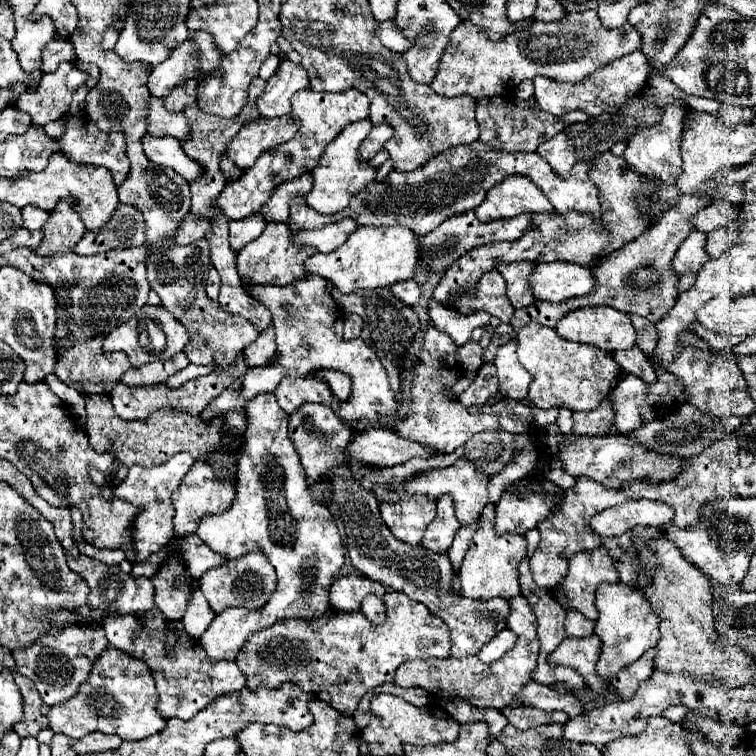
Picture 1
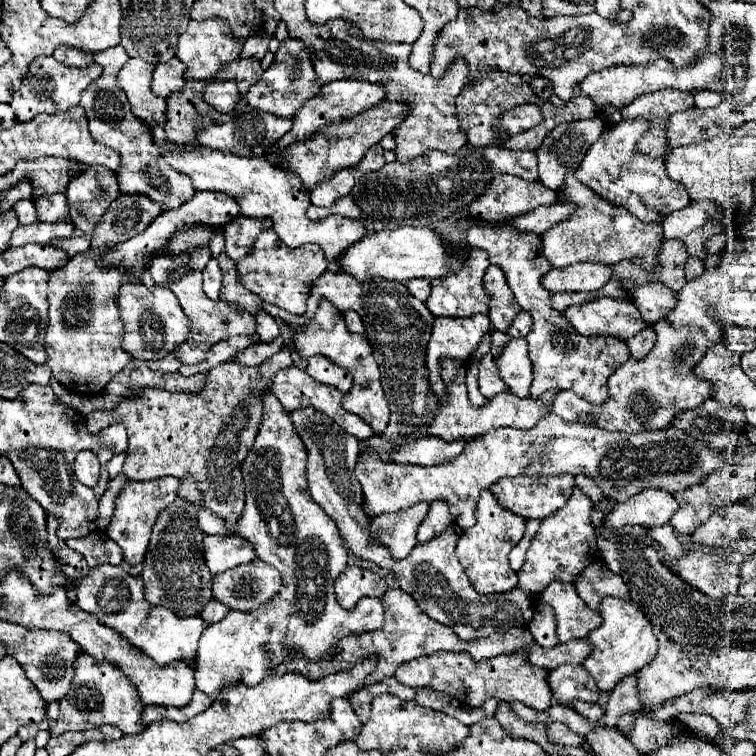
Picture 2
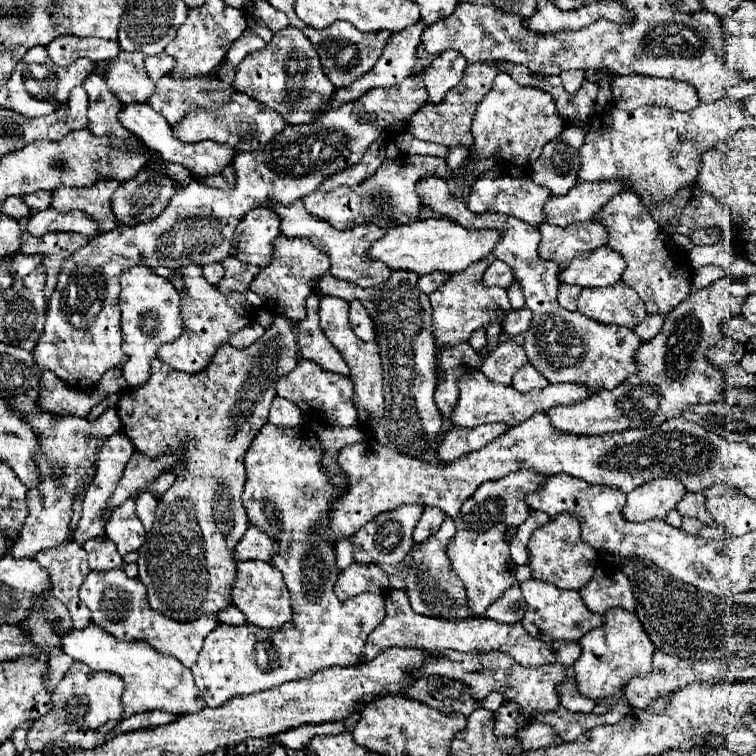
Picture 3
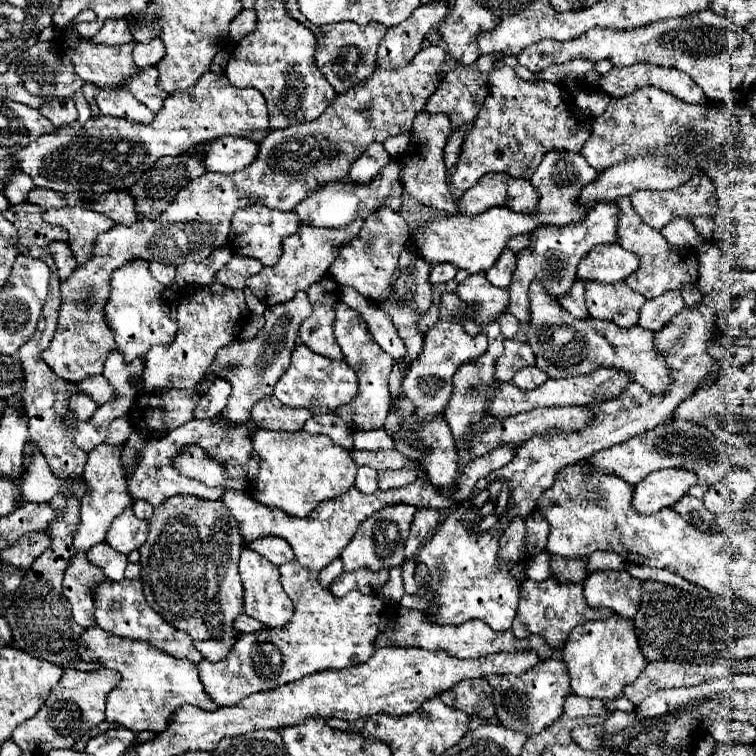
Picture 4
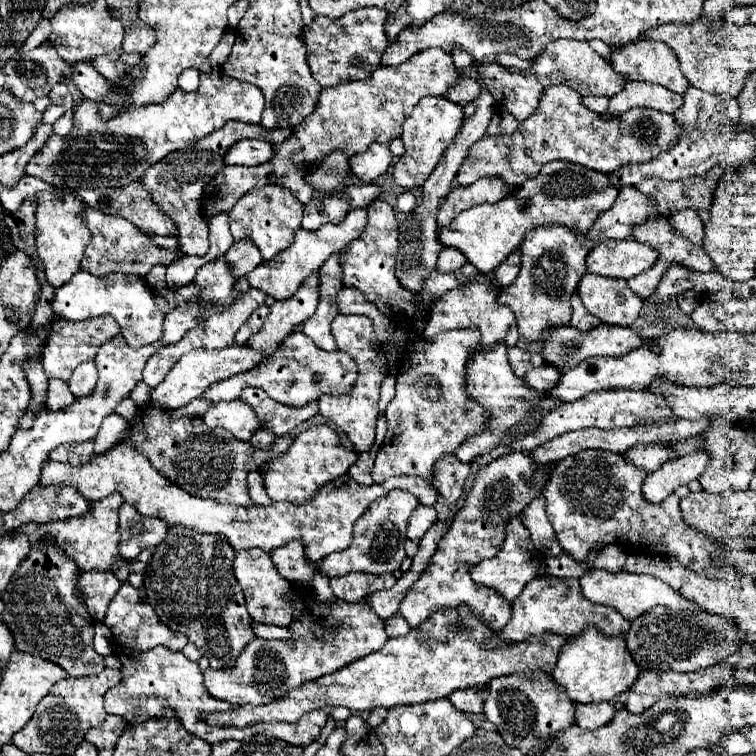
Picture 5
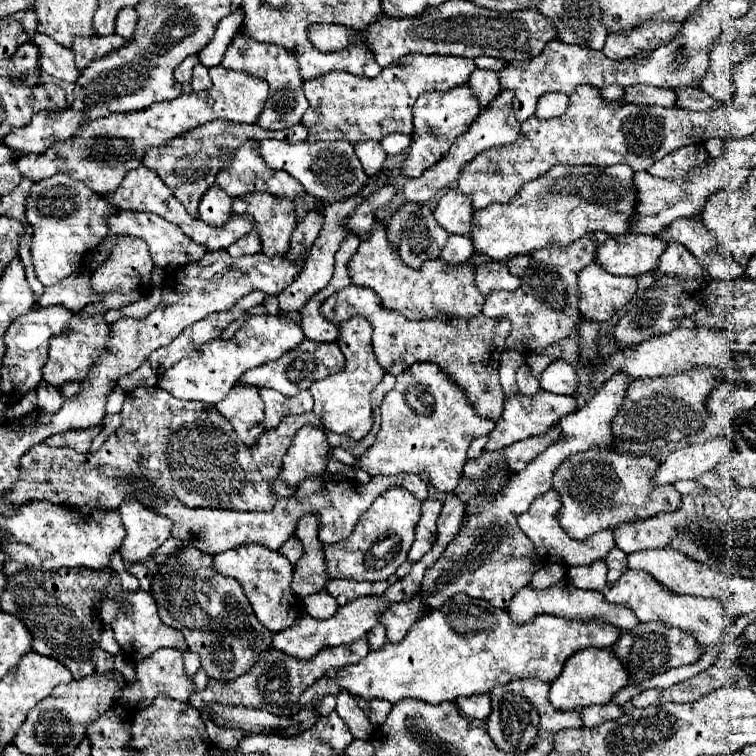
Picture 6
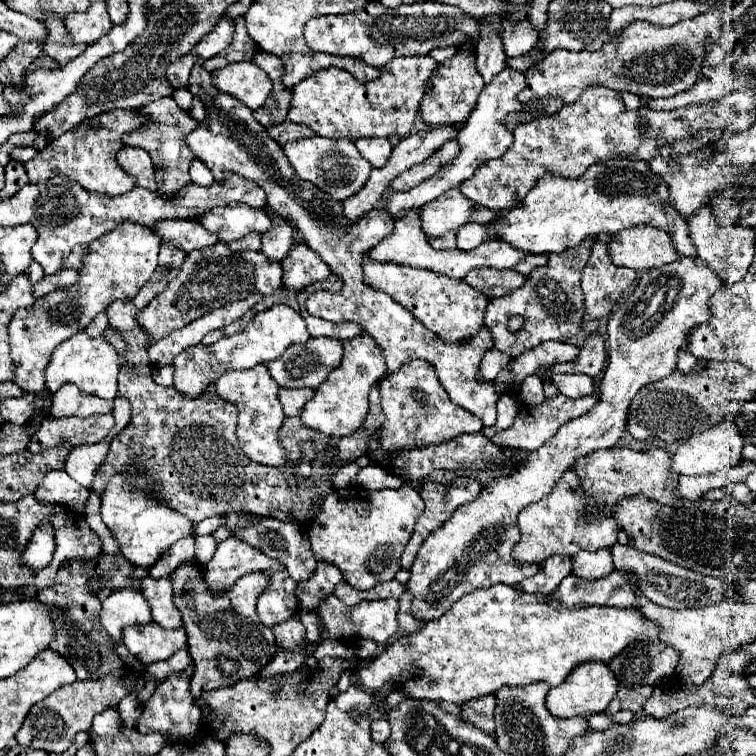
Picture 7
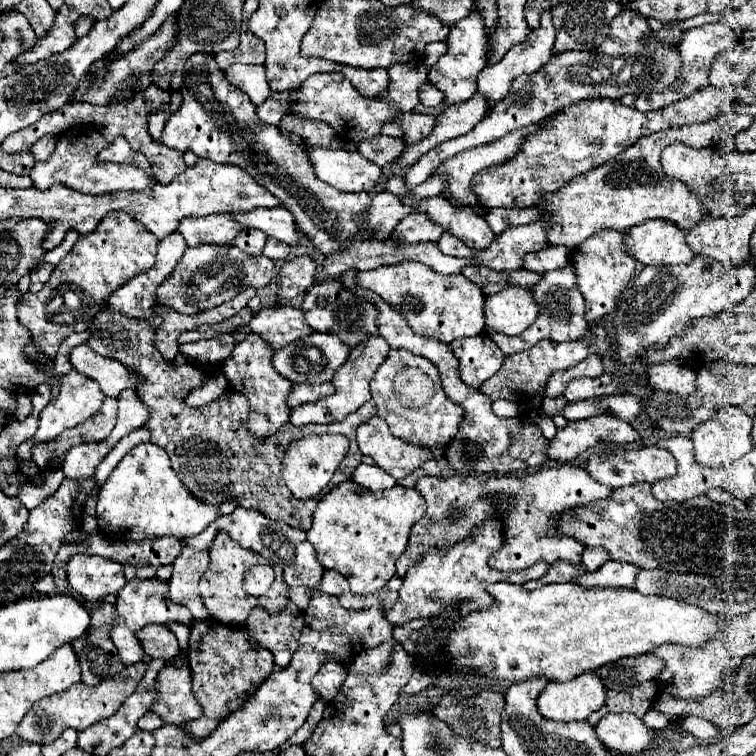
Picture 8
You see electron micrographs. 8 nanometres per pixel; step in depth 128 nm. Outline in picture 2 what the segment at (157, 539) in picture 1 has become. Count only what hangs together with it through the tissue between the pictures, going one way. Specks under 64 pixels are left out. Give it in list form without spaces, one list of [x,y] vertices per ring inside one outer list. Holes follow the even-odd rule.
[[[174,476],[156,478],[156,480],[148,480],[148,482],[128,480],[124,490],[116,498],[116,512],[112,514],[112,520],[106,528],[106,534],[108,534],[108,538],[112,538],[122,548],[124,560],[130,566],[144,562],[144,552],[148,550],[152,526],[154,526],[156,518],[160,516],[160,512],[176,500],[178,484],[180,484],[180,480]]]

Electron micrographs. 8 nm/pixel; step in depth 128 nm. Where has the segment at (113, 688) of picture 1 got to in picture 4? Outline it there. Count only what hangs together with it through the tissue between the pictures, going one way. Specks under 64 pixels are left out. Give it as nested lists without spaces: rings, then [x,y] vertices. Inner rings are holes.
[[[66,668],[60,682],[52,688],[48,700],[44,702],[42,710],[34,718],[28,718],[24,724],[20,724],[14,730],[12,740],[22,752],[28,754],[46,754],[54,748],[72,748],[72,744],[82,734],[106,720],[106,696],[112,688],[118,686],[118,682],[120,674],[110,668],[98,668],[92,672]]]

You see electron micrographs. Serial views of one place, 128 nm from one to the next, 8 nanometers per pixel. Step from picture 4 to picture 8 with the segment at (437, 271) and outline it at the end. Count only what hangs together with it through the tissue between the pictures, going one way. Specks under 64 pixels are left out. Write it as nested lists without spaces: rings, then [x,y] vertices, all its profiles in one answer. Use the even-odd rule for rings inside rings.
[[[442,196],[422,200],[414,210],[430,214],[430,218],[446,228],[446,232],[454,234],[468,248],[484,250],[494,240],[494,232],[488,228],[486,220],[468,212],[468,208],[454,208]]]

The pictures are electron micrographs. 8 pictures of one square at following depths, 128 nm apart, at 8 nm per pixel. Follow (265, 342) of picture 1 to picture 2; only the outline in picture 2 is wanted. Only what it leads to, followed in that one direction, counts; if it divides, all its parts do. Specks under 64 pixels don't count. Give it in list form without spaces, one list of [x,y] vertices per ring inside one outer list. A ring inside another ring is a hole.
[[[262,311],[256,316],[256,332],[262,344],[272,342],[276,336],[279,336],[279,326],[274,317]]]

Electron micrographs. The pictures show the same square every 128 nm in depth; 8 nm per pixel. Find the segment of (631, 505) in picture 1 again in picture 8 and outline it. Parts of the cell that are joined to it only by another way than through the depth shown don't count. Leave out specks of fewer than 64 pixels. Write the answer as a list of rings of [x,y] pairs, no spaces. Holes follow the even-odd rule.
[[[724,408],[720,412],[716,412],[716,416],[712,416],[708,422],[700,424],[694,432],[692,432],[692,442],[694,442],[694,460],[702,466],[720,466],[720,464],[732,464],[734,460],[738,460],[740,456],[744,456],[746,452],[750,452],[752,446],[752,438],[750,438],[750,430],[752,430],[752,418],[740,410],[740,408]]]

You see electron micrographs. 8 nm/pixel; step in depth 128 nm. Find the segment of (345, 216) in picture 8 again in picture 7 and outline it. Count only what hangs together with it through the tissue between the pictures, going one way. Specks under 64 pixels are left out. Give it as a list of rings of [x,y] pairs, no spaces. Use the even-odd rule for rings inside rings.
[[[202,66],[192,68],[188,90],[194,96],[200,96],[208,110],[206,120],[202,120],[200,126],[186,136],[186,144],[196,154],[196,158],[210,168],[216,180],[224,180],[228,172],[236,172],[242,178],[256,182],[266,192],[268,206],[282,218],[294,222],[294,226],[298,226],[298,230],[302,232],[304,242],[330,266],[332,272],[342,276],[344,280],[342,290],[336,294],[334,292],[312,294],[306,302],[308,312],[334,324],[340,322],[360,324],[362,330],[366,330],[382,348],[388,374],[398,372],[402,364],[412,358],[430,362],[438,372],[440,384],[450,394],[450,400],[466,408],[468,412],[476,414],[484,422],[484,426],[494,426],[496,402],[500,397],[496,392],[496,384],[494,382],[484,384],[484,380],[476,380],[476,368],[480,366],[484,352],[488,352],[488,348],[494,346],[488,328],[482,328],[480,332],[476,332],[476,336],[472,336],[472,340],[466,340],[464,344],[446,344],[432,330],[424,328],[424,324],[420,324],[404,306],[396,304],[388,294],[374,290],[362,282],[362,254],[392,232],[394,222],[390,212],[374,208],[352,228],[346,228],[342,204],[332,196],[324,194],[322,190],[318,190],[316,186],[312,186],[310,182],[300,180],[292,172],[292,166],[282,154],[278,142],[274,142],[268,136],[268,130],[254,120],[252,112],[248,112],[244,104],[240,104],[236,98],[224,92],[218,92],[206,68]]]

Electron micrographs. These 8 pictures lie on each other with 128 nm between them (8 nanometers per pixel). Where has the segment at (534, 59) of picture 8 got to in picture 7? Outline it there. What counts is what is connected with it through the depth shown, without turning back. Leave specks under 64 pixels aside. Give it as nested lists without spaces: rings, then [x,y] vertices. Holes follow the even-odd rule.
[[[504,68],[496,80],[492,84],[486,84],[484,90],[480,92],[478,104],[472,112],[472,116],[468,118],[468,122],[464,124],[464,128],[460,130],[460,134],[456,136],[458,144],[460,144],[460,152],[456,154],[456,158],[452,158],[448,164],[444,164],[444,168],[440,168],[440,172],[432,174],[428,180],[420,182],[416,188],[408,190],[408,192],[394,192],[388,196],[388,212],[392,214],[392,218],[404,216],[410,208],[422,208],[424,204],[436,200],[438,196],[442,196],[446,190],[450,188],[458,188],[464,180],[468,180],[474,170],[490,158],[500,158],[512,144],[514,134],[506,128],[504,124],[504,116],[512,114],[512,112],[520,112],[520,104],[518,104],[518,92],[524,88],[526,78],[524,72],[514,72],[510,68]]]

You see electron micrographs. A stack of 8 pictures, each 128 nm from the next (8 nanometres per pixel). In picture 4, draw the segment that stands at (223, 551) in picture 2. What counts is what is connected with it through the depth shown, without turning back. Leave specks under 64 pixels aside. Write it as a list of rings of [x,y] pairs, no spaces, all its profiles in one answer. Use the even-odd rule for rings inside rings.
[[[264,536],[260,540],[252,540],[252,542],[246,542],[248,548],[256,550],[260,556],[268,558],[274,566],[280,566],[284,562],[290,562],[294,558],[294,552],[292,548],[288,546],[286,540],[282,538],[272,538],[272,536]]]

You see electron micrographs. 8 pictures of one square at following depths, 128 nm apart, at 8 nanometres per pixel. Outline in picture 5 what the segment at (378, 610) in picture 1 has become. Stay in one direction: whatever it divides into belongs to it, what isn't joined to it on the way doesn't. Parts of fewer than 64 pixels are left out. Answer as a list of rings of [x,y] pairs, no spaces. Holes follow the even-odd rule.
[[[316,424],[306,432],[302,432],[282,456],[264,462],[260,472],[264,478],[264,488],[268,498],[272,498],[274,502],[280,500],[280,502],[300,504],[312,500],[320,486],[336,480],[338,476],[344,476],[350,470],[350,466],[356,464],[356,460],[358,452],[342,446],[340,436],[334,428],[328,428],[326,424]],[[260,428],[260,430],[256,430],[256,434],[252,436],[250,444],[254,444],[254,448],[260,448],[260,450],[270,450],[272,444],[274,444],[274,434],[268,432],[268,430],[264,430],[264,428]],[[302,586],[296,592],[294,620],[290,624],[292,632],[296,632],[296,640],[284,642],[254,638],[232,668],[208,668],[204,672],[204,686],[214,698],[230,704],[268,704],[292,688],[298,688],[302,682],[332,674],[350,662],[378,652],[388,640],[384,620],[380,620],[380,616],[368,608],[366,600],[348,604],[336,598],[330,606],[326,606],[316,600],[316,594],[310,592],[310,588]]]

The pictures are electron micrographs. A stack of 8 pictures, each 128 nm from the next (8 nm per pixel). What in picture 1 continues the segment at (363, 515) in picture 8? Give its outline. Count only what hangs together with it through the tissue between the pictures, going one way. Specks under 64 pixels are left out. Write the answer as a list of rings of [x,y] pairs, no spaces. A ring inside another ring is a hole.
[[[410,496],[408,500],[380,504],[380,514],[398,540],[418,546],[426,526],[436,518],[436,500],[428,496]]]

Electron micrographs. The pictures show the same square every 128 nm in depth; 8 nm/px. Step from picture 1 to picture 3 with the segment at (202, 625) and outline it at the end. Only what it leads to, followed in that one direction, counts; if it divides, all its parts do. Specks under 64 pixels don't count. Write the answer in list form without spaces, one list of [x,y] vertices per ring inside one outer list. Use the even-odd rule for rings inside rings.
[[[232,604],[226,606],[226,608],[222,608],[222,610],[218,612],[218,620],[224,622],[224,624],[234,624],[234,626],[238,626],[238,624],[246,624],[242,612],[238,612],[238,608],[232,606]]]

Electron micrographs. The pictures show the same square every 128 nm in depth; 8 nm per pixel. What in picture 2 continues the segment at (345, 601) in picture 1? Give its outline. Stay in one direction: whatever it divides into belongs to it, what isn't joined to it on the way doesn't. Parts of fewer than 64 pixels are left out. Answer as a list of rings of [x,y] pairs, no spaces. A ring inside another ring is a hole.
[[[348,566],[334,582],[336,588],[336,600],[346,610],[352,610],[360,598],[364,596],[376,596],[382,598],[388,590],[386,582],[372,570]]]

